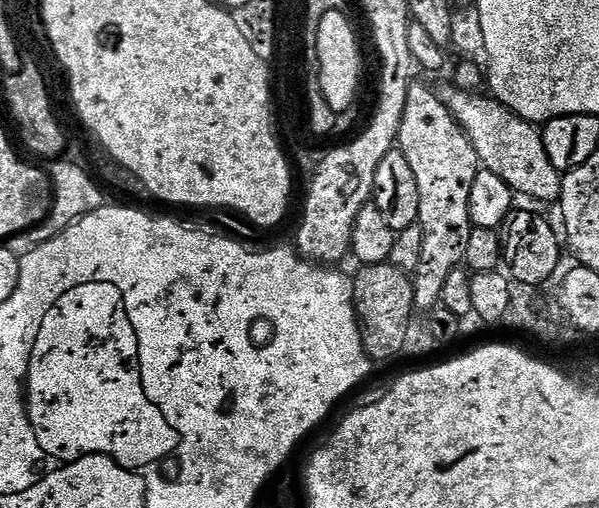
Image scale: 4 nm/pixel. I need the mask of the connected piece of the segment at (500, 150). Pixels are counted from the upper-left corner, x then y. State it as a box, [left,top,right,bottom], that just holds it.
[439,84,562,203]

